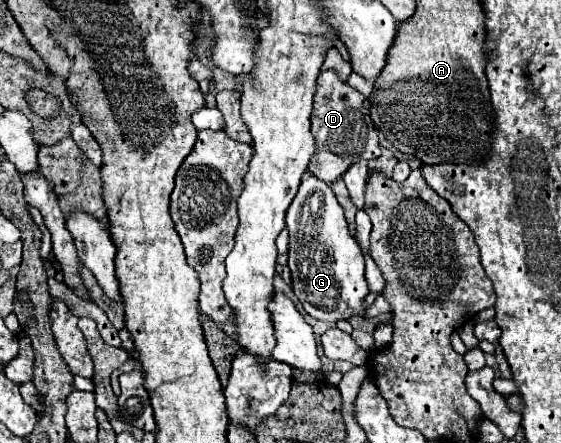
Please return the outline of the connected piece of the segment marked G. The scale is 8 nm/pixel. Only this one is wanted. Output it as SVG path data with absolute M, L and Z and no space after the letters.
M306 173L286 217L286 227L290 229L288 267L292 271L292 289L304 311L316 319L334 323L350 319L356 313L364 315L362 301L368 295L368 285L364 279L362 249L348 231L344 207L338 203L332 187Z

